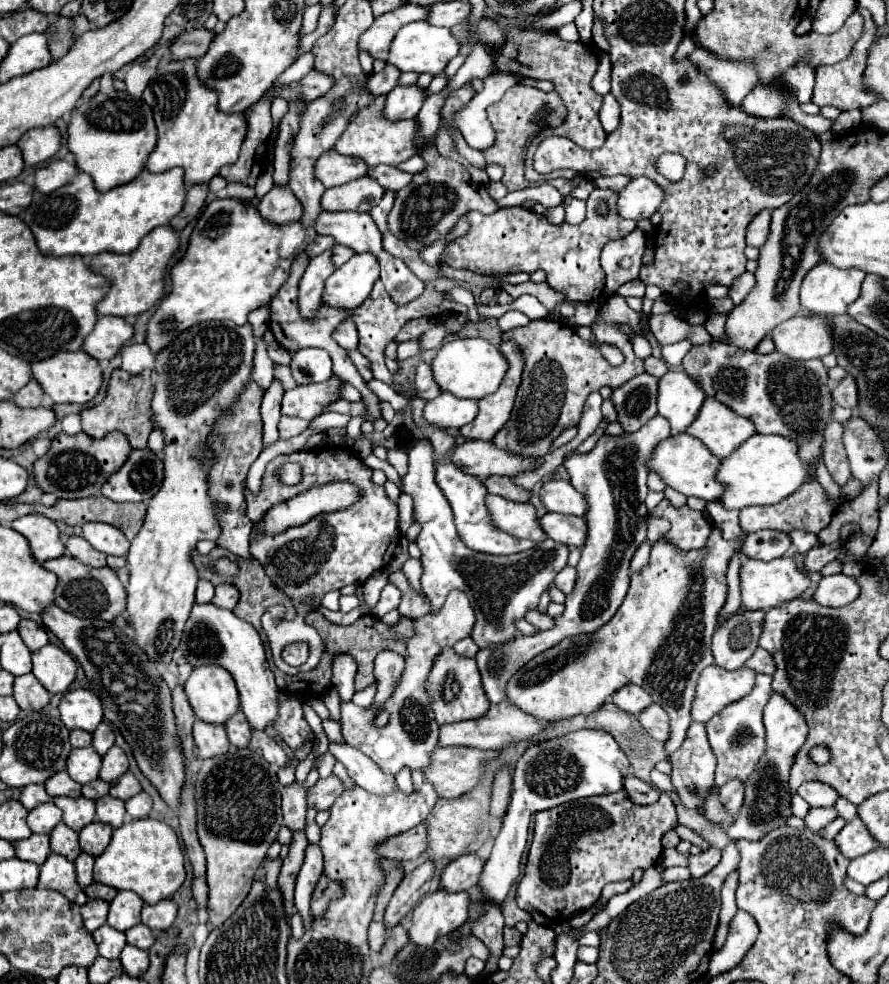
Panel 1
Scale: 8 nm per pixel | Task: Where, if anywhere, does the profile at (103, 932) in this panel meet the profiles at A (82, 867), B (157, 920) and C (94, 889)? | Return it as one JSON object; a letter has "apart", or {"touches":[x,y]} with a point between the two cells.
{"A":"apart","B":"apart","C":"apart"}

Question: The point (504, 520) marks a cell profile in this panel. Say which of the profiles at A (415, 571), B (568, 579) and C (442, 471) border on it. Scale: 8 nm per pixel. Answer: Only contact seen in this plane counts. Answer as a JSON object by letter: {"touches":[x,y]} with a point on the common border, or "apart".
{"A":"apart","B":"apart","C":{"touches":[504,529]}}

